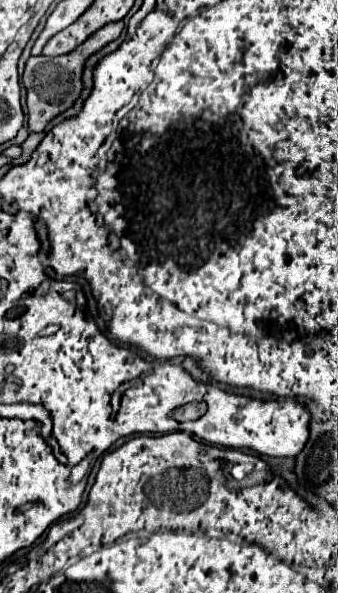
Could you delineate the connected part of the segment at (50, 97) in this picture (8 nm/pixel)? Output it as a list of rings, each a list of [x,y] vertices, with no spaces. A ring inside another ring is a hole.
[[[113,21],[103,25],[101,29],[97,29],[91,37],[87,37],[81,45],[77,45],[73,51],[65,53],[65,55],[57,55],[57,57],[45,57],[45,55],[37,55],[37,57],[29,57],[25,63],[25,71],[23,71],[23,85],[27,89],[27,111],[29,111],[29,131],[43,131],[45,125],[59,113],[63,113],[67,107],[73,105],[73,101],[77,99],[77,95],[81,93],[81,71],[83,71],[83,61],[85,57],[89,57],[93,51],[101,49],[103,45],[107,45],[109,41],[117,39],[121,35],[123,29],[123,21]]]

